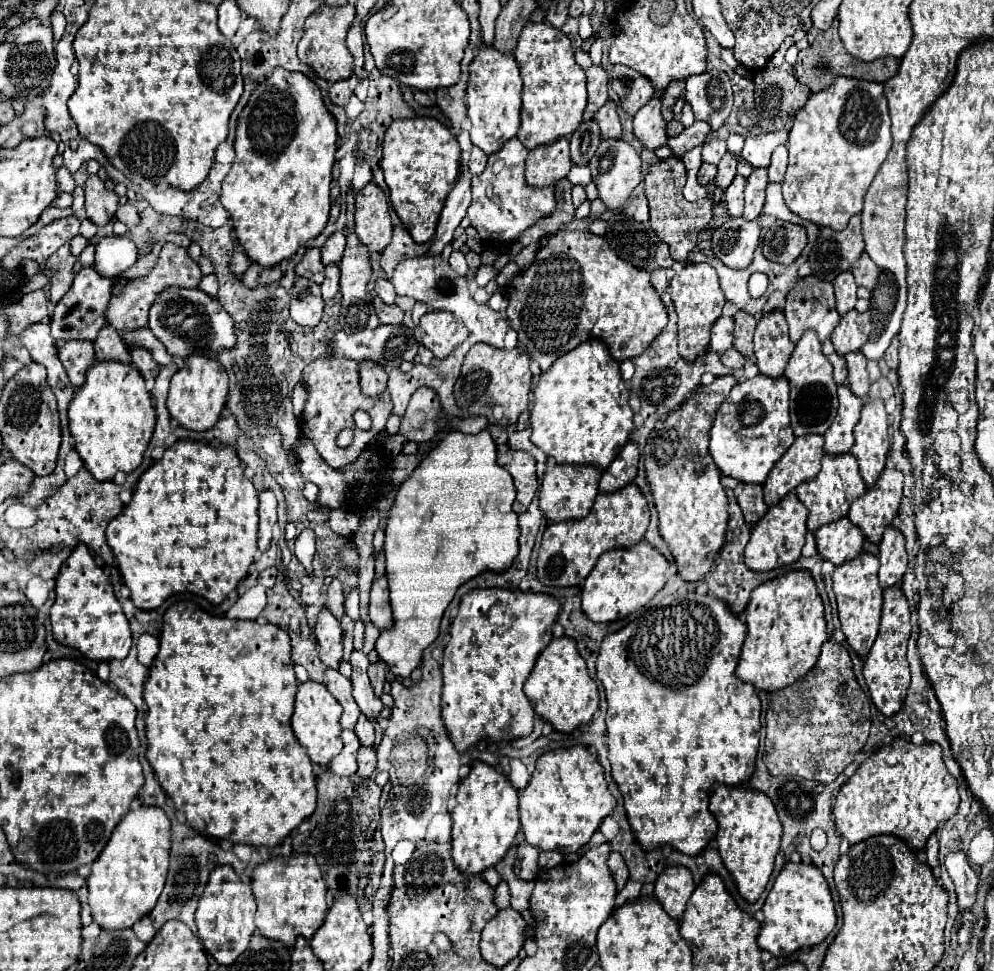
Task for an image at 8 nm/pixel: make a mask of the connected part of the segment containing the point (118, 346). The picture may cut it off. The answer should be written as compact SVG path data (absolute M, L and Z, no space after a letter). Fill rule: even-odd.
M103 327L93 345L95 345L97 361L131 363L131 355L127 351L127 345L125 345L125 341L119 337L119 333L113 327Z

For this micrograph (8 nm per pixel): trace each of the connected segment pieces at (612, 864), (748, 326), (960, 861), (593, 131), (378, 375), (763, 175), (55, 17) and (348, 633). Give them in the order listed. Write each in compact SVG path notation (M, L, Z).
M613 851L613 853L609 855L609 859L607 859L607 867L609 867L609 871L611 871L611 875L613 875L615 883L617 883L617 889L623 889L625 883L627 883L627 879L629 879L629 871L627 871L627 867L625 867L623 857Z
M739 311L735 315L735 349L745 357L753 355L753 333L755 333L755 317L749 313Z
M963 851L949 853L945 857L945 869L955 885L959 907L969 909L975 903L975 895L977 895L977 875L969 865L967 855Z
M593 119L581 123L581 127L571 135L569 143L571 143L571 163L587 165L595 155L597 145L601 143L597 123Z
M363 359L359 365L359 373L361 373L361 387L363 387L365 395L375 397L385 391L387 373L379 363L375 363L371 359Z
M755 169L751 177L747 179L745 187L745 209L743 209L743 219L751 221L757 219L763 211L765 203L765 187L767 187L767 169Z
M57 5L57 7L53 9L51 25L53 25L53 29L55 29L55 41L59 41L61 35L63 35L63 29L65 29L65 15L63 15L63 11L61 11L61 5Z
M345 615L339 623L343 629L343 659L347 661L351 657L351 651L353 651L353 625L355 625L355 621Z

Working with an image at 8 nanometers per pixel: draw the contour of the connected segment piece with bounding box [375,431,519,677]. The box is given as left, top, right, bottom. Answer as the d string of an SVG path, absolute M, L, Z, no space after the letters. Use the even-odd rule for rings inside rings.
M449 431L415 467L415 471L401 483L395 501L387 515L385 527L385 555L389 579L389 603L393 609L393 625L379 633L375 651L387 667L399 675L409 677L423 659L423 651L437 639L441 617L455 597L457 589L469 579L493 571L507 571L519 553L519 521L513 511L515 485L511 475L497 465L497 447L489 431L465 435Z

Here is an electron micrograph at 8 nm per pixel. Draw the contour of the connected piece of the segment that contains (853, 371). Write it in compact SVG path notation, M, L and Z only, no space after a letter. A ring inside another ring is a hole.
M853 351L845 357L847 369L849 369L849 379L847 385L857 397L867 397L869 391L869 379L867 379L867 359L861 355L861 351Z

